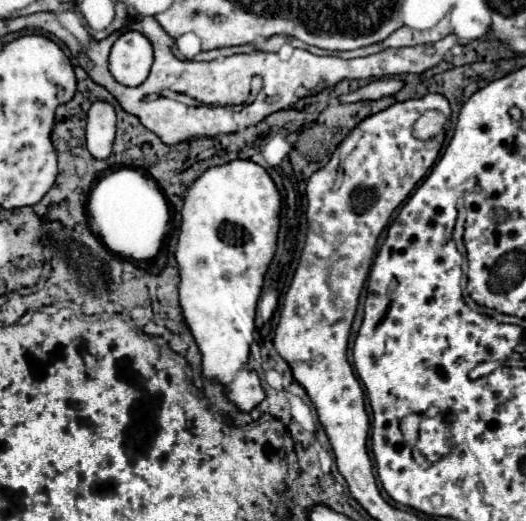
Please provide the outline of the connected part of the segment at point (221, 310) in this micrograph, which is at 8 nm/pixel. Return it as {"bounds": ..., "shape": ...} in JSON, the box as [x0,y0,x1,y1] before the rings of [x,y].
{"bounds":[176,160,282,412],"shape":[[[250,160],[208,168],[188,188],[176,246],[180,306],[202,352],[202,372],[228,388],[228,398],[244,412],[264,400],[260,378],[246,368],[256,302],[276,254],[282,196],[268,172]]]}

